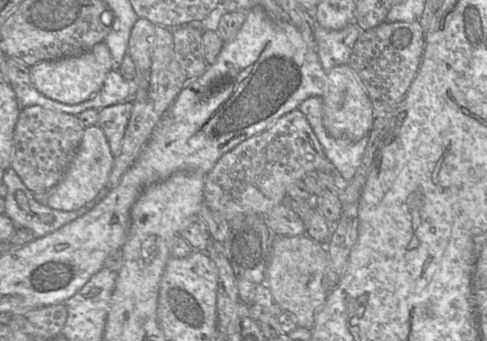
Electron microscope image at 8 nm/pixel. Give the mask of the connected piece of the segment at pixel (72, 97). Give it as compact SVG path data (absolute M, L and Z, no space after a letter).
M105 41L97 43L87 52L58 60L46 60L30 67L31 84L43 95L69 105L81 103L102 87L107 73L112 70L111 54Z

